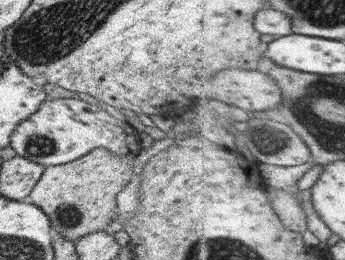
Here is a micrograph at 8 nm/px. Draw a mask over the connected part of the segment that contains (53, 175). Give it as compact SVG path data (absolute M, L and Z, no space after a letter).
M97 147L71 162L46 166L30 193L26 196L25 201L43 211L43 214L49 219L51 233L58 234L67 240L76 241L81 235L103 231L111 220L117 216L115 213L116 194L132 177L132 156L116 156L116 154L111 154L106 148Z

